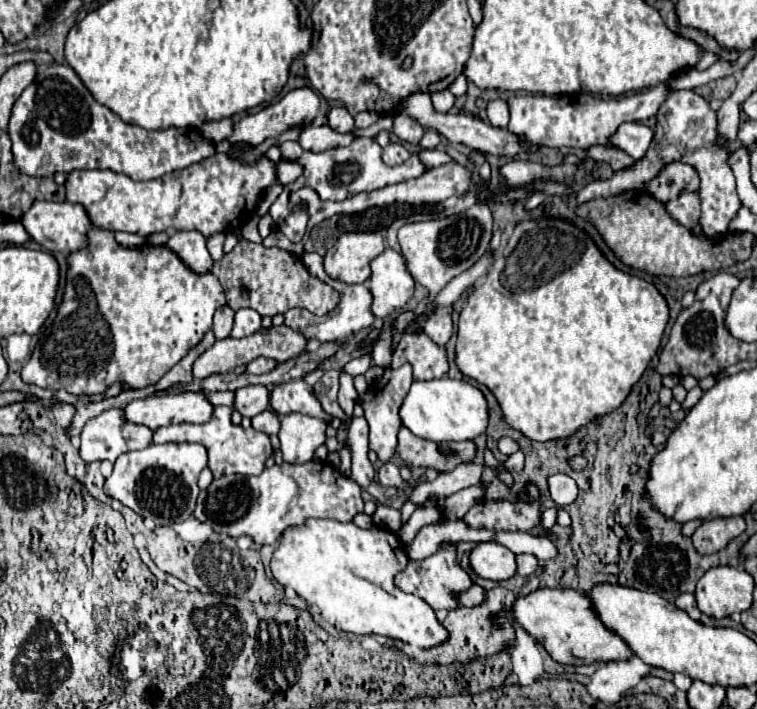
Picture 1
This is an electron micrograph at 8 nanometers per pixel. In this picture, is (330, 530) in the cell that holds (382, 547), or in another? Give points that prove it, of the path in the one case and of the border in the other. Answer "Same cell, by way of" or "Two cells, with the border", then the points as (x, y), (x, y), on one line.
Same cell, by way of (369, 551), (346, 556)

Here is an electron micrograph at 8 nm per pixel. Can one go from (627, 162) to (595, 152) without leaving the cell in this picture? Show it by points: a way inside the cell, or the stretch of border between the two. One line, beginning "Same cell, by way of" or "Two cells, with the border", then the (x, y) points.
Same cell, by way of (611, 154)

